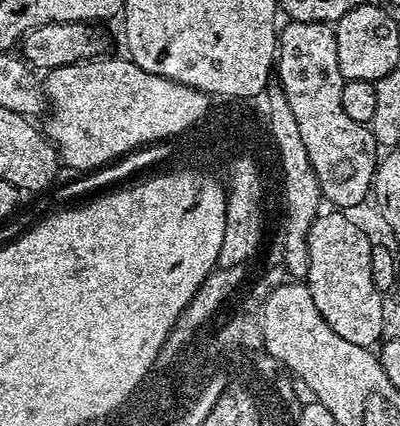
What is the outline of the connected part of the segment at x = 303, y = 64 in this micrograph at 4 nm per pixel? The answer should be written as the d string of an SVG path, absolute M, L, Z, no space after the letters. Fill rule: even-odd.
M287 20L278 34L276 79L284 87L292 115L296 115L300 139L304 139L304 151L308 151L323 198L339 210L350 211L353 205L371 196L380 146L370 126L348 119L340 104L344 78L336 59L334 25L324 21Z

